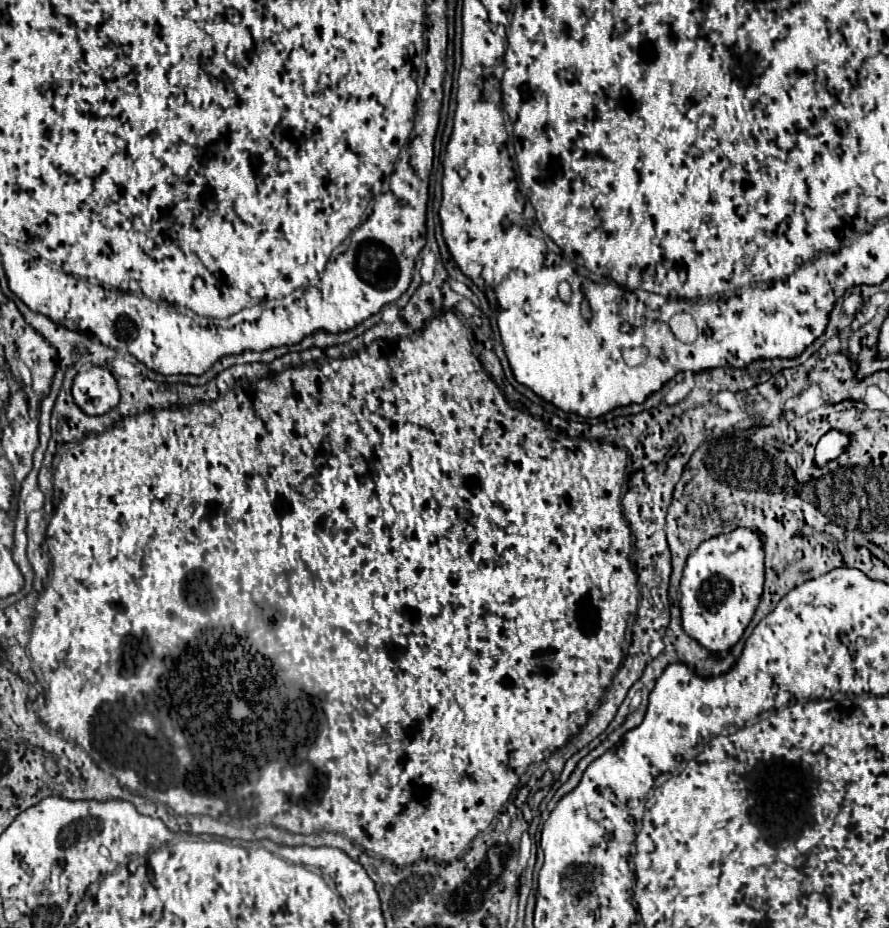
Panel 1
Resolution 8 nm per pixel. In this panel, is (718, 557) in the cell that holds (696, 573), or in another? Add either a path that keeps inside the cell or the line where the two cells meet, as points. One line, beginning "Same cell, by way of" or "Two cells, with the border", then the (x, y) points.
Same cell, by way of (692, 569)

